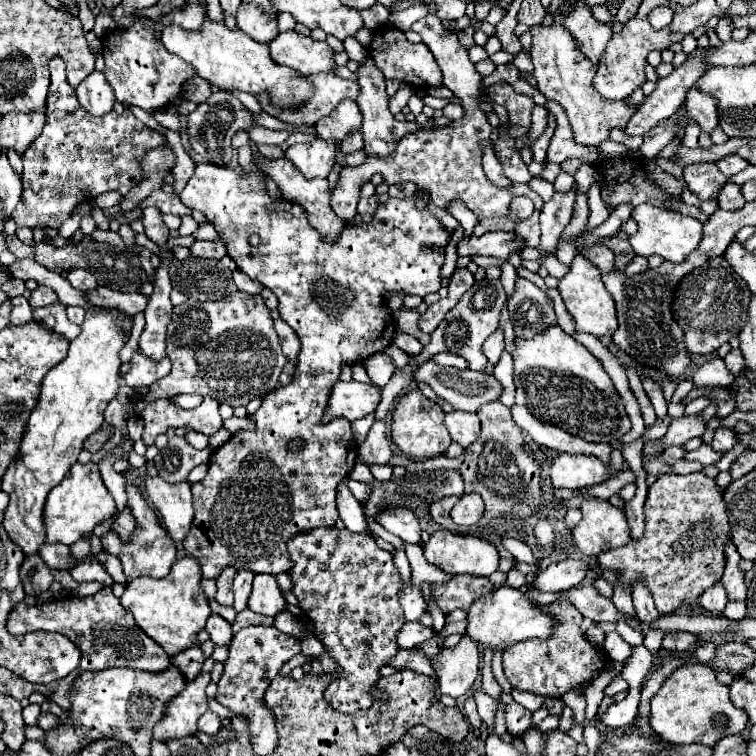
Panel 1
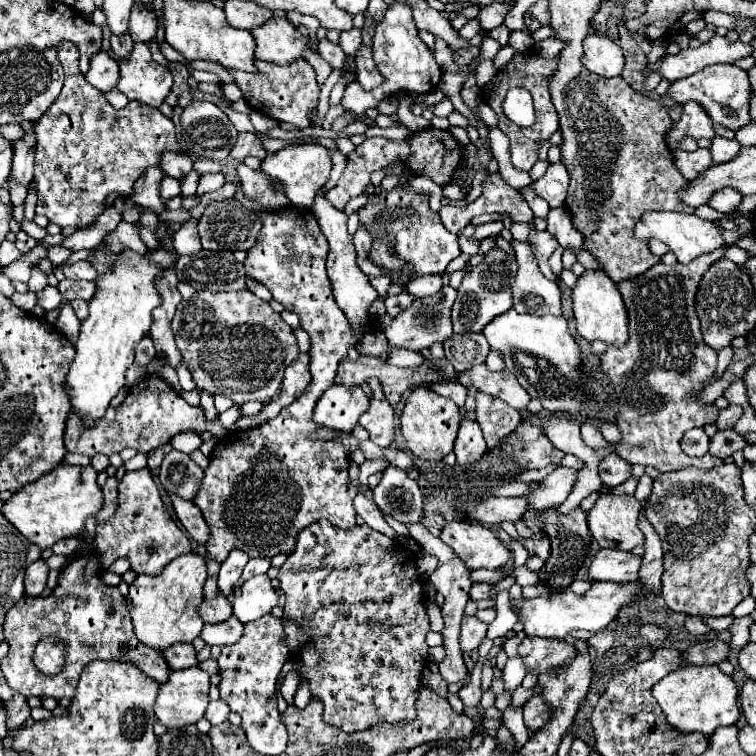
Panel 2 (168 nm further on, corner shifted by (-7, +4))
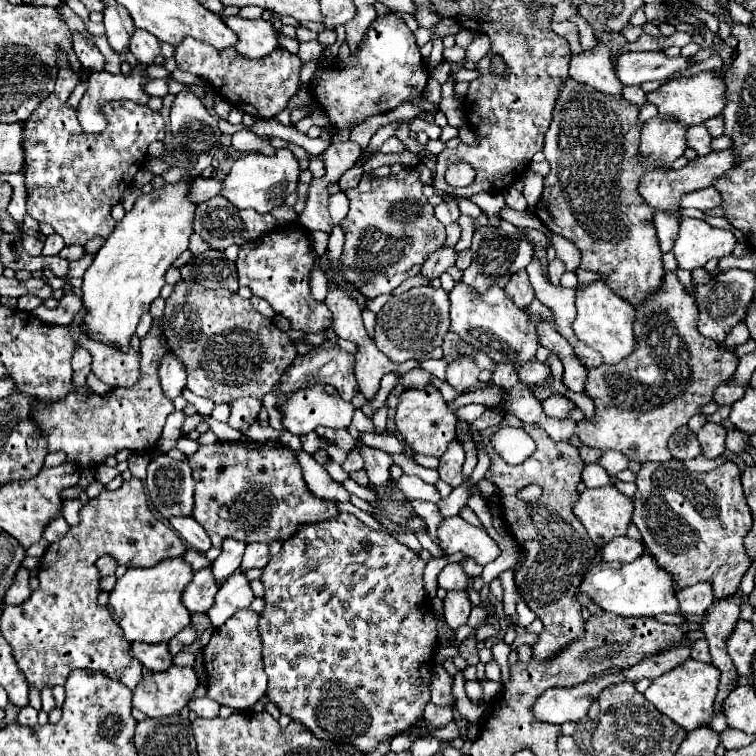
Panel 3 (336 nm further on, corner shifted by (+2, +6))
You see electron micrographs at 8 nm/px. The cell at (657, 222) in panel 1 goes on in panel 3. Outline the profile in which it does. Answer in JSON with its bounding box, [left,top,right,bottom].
[674,218,736,268]

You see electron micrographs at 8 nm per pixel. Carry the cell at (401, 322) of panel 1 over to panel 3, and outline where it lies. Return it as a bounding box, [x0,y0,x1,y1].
[420,359,448,381]

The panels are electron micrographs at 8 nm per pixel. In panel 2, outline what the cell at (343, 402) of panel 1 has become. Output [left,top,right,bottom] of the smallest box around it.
[313,384,369,432]

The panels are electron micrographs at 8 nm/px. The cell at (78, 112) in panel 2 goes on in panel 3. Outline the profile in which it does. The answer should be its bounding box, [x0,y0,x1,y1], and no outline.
[24,50,164,244]

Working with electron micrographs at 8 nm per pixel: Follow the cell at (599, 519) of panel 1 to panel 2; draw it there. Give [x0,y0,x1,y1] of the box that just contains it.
[589,494,643,550]

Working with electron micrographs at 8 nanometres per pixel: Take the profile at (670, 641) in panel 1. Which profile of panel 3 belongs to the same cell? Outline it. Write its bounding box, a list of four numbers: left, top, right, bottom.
[676,582,712,616]

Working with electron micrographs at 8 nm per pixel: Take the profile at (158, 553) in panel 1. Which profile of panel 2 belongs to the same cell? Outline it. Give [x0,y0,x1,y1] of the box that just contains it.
[1,468,191,700]

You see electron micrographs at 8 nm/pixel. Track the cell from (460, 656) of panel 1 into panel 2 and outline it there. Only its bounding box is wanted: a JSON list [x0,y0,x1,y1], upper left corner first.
[461,616,487,654]

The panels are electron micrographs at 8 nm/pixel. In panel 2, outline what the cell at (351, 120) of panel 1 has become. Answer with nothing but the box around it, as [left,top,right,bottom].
[341,4,441,114]

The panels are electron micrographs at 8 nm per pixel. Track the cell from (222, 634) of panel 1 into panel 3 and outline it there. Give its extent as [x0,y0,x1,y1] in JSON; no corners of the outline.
[182,568,218,614]

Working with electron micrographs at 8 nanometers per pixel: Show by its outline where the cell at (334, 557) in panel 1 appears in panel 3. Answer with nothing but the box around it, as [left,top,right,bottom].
[260,514,438,754]

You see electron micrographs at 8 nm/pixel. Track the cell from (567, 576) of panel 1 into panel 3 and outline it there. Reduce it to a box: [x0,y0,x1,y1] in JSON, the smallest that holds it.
[602,536,644,564]

